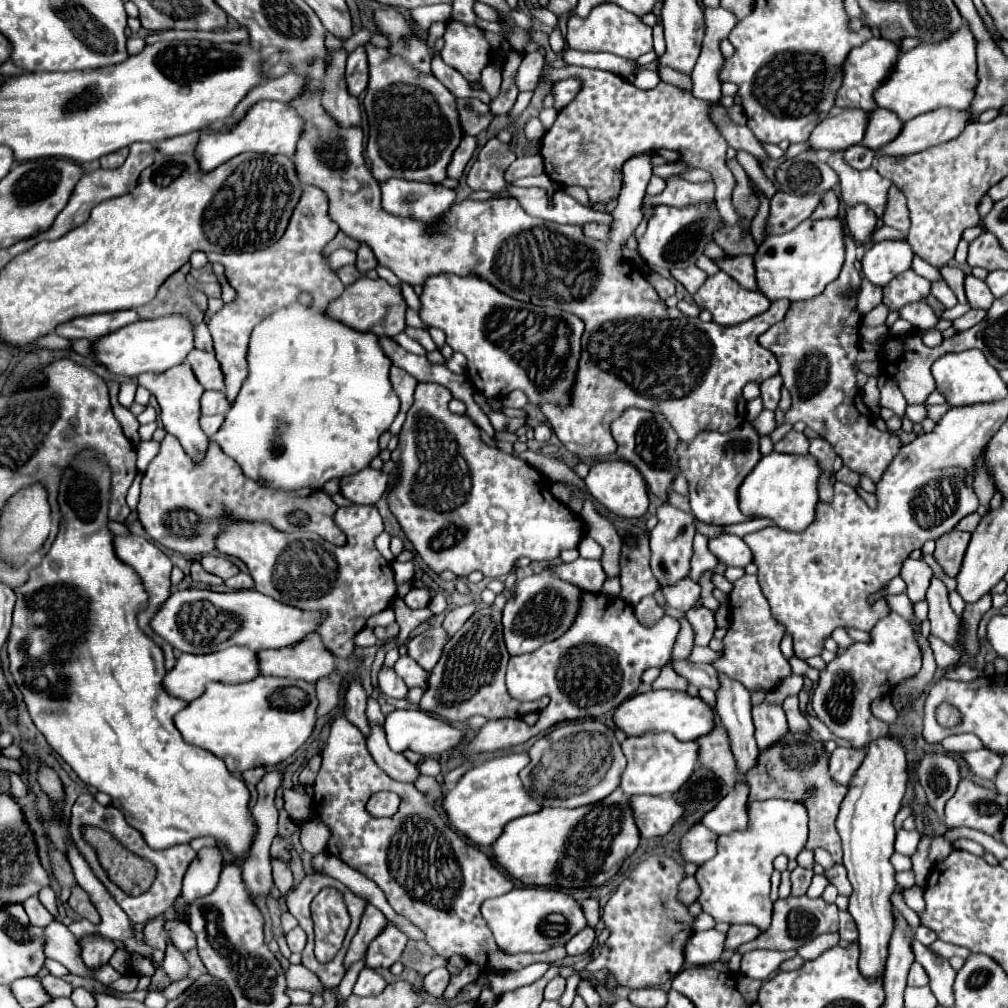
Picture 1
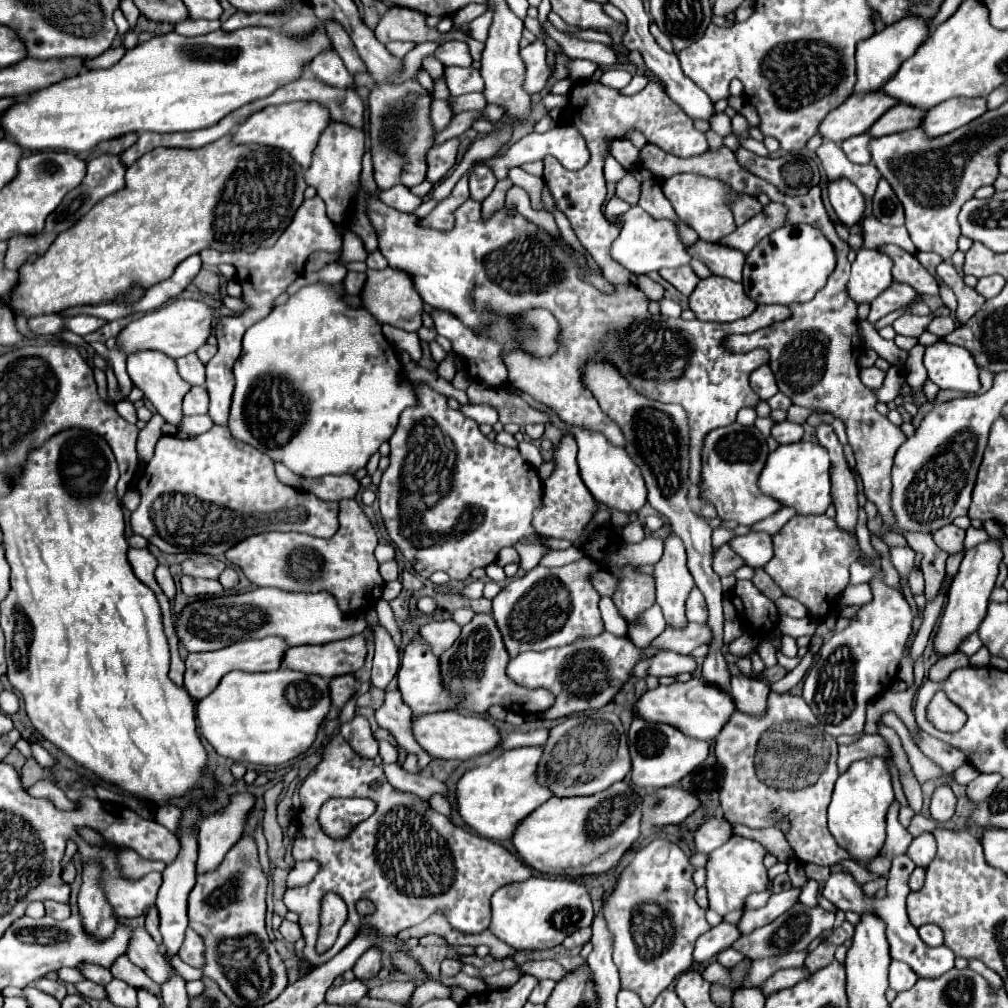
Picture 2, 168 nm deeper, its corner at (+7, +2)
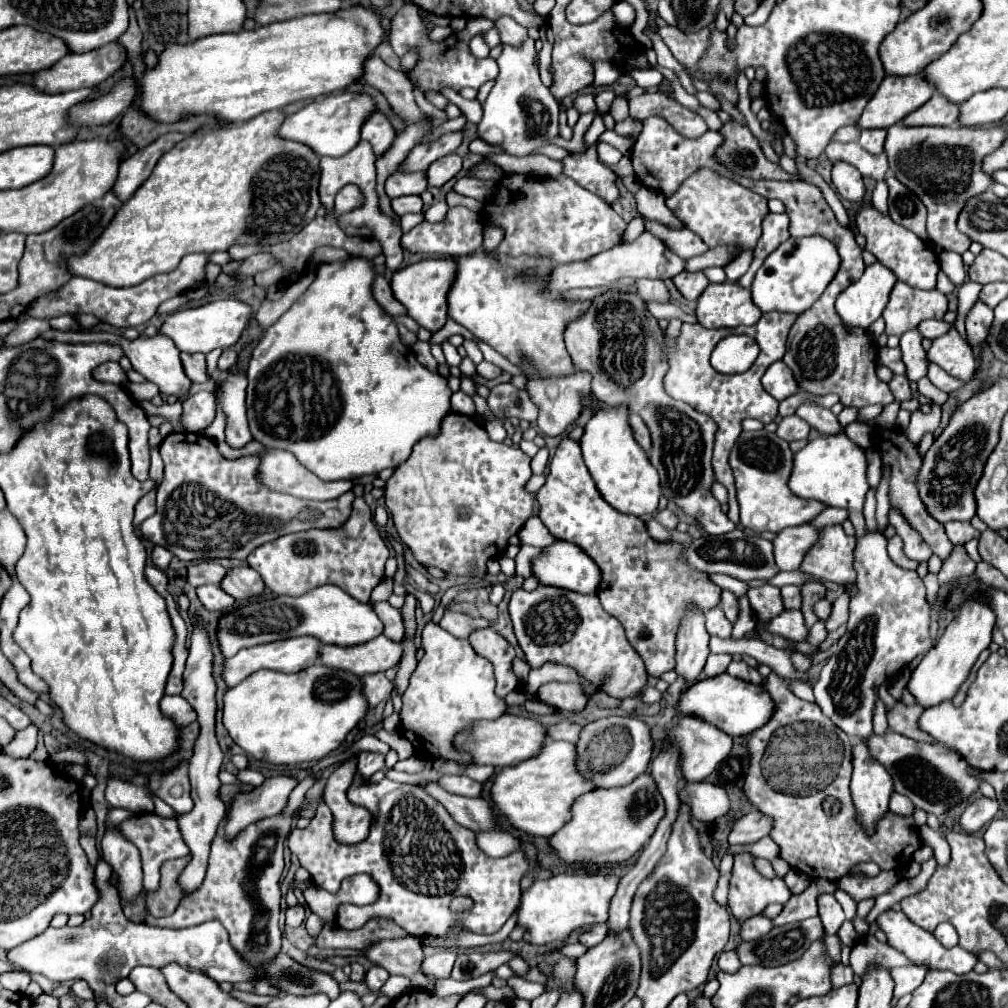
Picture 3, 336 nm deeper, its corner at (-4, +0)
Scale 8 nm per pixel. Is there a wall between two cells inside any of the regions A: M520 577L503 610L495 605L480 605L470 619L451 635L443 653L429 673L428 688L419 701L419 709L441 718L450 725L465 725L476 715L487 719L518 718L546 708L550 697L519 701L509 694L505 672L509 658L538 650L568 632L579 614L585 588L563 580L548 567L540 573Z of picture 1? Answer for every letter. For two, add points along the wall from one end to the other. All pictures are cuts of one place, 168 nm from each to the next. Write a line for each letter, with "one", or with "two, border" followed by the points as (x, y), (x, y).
A: two, border (501, 611), (500, 620), (503, 642), (505, 648), (511, 654)

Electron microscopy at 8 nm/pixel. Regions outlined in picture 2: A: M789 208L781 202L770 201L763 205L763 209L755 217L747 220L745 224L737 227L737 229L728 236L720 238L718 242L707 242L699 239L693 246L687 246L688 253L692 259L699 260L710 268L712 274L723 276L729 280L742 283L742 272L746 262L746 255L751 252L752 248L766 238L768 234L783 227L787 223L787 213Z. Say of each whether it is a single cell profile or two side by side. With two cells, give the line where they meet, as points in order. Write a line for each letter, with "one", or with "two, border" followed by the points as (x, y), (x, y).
A: two, border (717, 242), (739, 249), (745, 255)

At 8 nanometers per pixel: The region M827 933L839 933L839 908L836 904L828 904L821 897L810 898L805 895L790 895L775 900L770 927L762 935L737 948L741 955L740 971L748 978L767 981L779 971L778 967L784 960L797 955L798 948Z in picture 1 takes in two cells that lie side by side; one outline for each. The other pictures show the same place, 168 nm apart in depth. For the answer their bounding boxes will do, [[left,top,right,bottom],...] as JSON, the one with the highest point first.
[[737,896,839,955],[740,949,795,981]]

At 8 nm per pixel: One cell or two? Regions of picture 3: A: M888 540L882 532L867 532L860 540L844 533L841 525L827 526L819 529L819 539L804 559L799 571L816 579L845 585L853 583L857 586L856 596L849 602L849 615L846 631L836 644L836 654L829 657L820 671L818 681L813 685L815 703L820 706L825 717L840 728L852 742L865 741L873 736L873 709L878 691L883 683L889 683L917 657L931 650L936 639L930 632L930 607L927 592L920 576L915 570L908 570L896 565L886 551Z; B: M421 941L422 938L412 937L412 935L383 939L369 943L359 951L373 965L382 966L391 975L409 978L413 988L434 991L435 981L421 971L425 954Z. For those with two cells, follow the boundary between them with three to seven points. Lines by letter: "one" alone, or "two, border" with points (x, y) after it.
A: two, border (857, 541), (852, 552), (852, 564), (855, 571), (854, 583)
B: one

